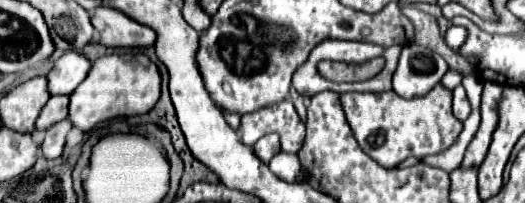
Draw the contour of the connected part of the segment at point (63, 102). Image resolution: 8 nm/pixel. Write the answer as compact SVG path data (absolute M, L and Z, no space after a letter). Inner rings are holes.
M53 95L53 97L47 101L47 105L43 107L43 111L41 111L35 127L37 127L39 131L45 131L45 129L49 129L51 125L67 119L67 115L69 115L67 111L69 111L69 97L67 97L67 95Z

